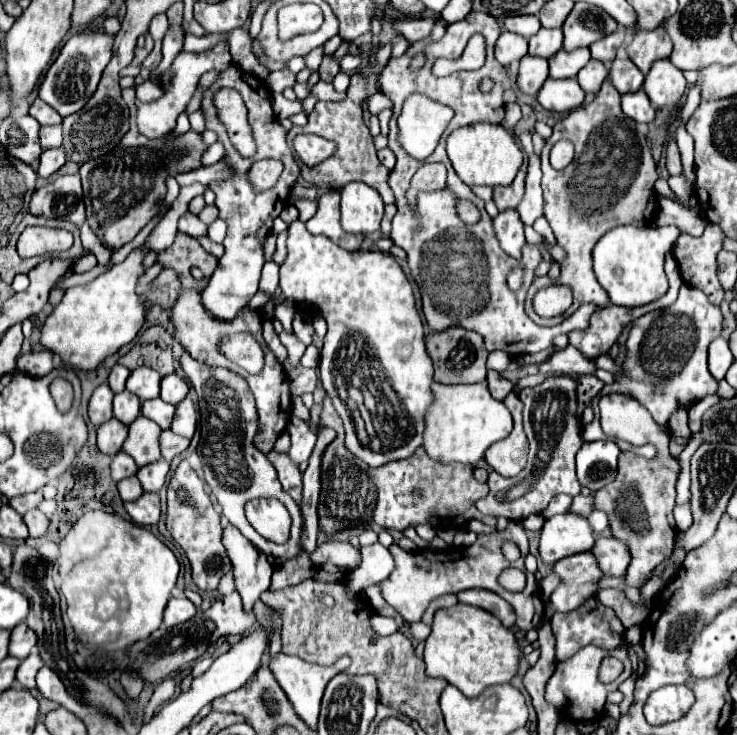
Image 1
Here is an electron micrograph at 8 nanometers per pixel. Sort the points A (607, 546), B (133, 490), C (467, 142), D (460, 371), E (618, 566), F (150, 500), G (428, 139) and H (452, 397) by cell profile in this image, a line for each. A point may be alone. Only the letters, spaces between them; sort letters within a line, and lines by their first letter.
A E
B
C
D
F
G
H

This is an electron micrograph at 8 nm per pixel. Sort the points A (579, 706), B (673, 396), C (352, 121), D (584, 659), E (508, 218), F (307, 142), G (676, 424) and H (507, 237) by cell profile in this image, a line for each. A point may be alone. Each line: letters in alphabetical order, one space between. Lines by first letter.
A D
B
C
E H
F
G

